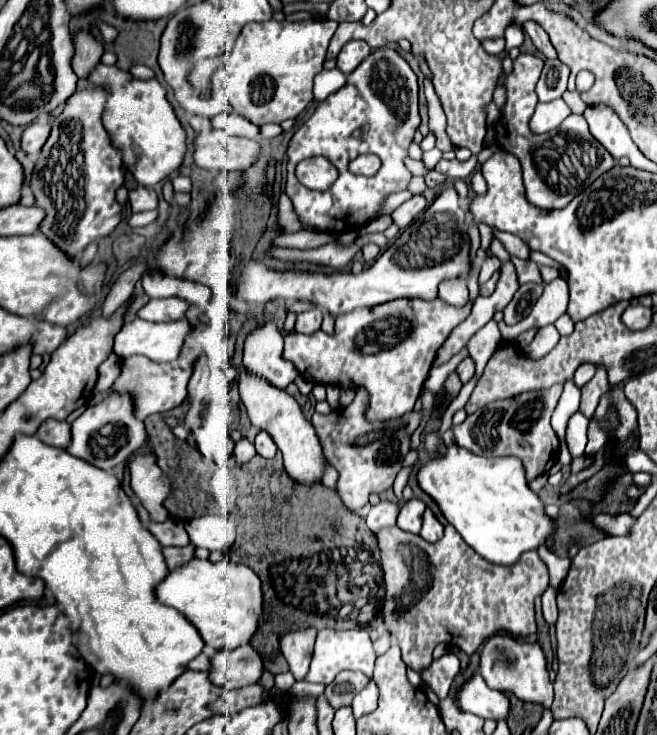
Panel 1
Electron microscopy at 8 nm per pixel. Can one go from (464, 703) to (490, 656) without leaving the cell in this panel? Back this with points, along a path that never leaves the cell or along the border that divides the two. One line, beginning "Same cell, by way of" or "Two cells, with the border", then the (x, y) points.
Two cells, with the border (479, 670), (482, 673), (482, 676), (484, 677), (486, 684), (490, 688), (498, 690), (498, 692), (503, 693), (503, 695), (509, 696)

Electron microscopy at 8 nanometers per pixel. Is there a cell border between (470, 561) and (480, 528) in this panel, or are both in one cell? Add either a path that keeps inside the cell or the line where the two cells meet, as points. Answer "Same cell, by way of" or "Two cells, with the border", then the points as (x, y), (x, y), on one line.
Two cells, with the border (449, 523), (456, 528), (462, 540), (470, 548), (473, 548), (482, 558), (494, 564), (511, 566), (521, 559), (521, 555), (524, 552), (536, 551)

